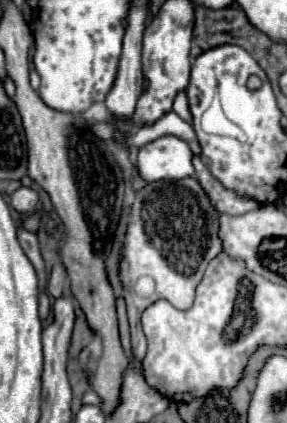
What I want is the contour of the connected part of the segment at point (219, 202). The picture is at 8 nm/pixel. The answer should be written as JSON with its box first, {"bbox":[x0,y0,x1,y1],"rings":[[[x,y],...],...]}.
{"bbox":[194,157,260,215],"rings":[[[194,157],[194,167],[196,167],[196,179],[212,199],[212,205],[218,209],[218,213],[228,213],[228,215],[242,215],[248,213],[260,203],[250,197],[242,197],[232,189],[226,189],[210,171],[208,167],[200,161],[200,157]]]}

